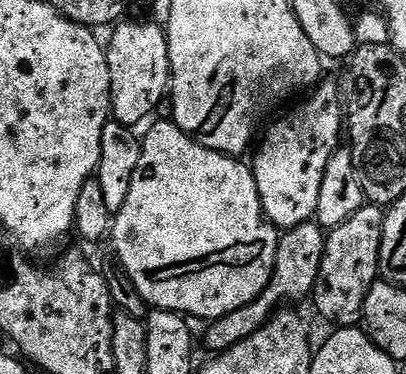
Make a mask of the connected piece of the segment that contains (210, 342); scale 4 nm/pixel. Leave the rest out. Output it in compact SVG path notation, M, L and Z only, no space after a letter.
M317 223L301 224L295 228L287 228L281 233L274 272L270 276L269 285L260 293L256 300L232 314L222 316L210 323L210 328L204 339L204 344L212 350L211 353L221 354L239 342L248 339L256 330L267 323L271 316L284 302L296 302L306 299L313 293L319 278L320 262L324 258L327 233Z

